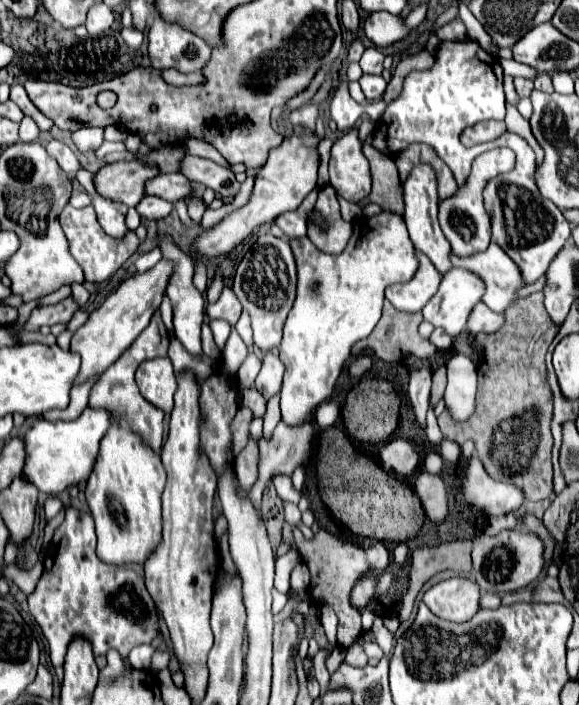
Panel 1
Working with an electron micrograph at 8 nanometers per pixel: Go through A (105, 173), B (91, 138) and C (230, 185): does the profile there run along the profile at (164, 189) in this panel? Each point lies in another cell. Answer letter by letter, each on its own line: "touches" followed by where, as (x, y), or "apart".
A: touches (150, 180)
B: apart
C: touches (184, 176)

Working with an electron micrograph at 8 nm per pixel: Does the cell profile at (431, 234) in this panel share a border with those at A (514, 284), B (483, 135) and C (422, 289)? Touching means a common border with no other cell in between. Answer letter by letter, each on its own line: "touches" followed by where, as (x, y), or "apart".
A: touches (451, 260)
B: apart
C: touches (429, 259)

